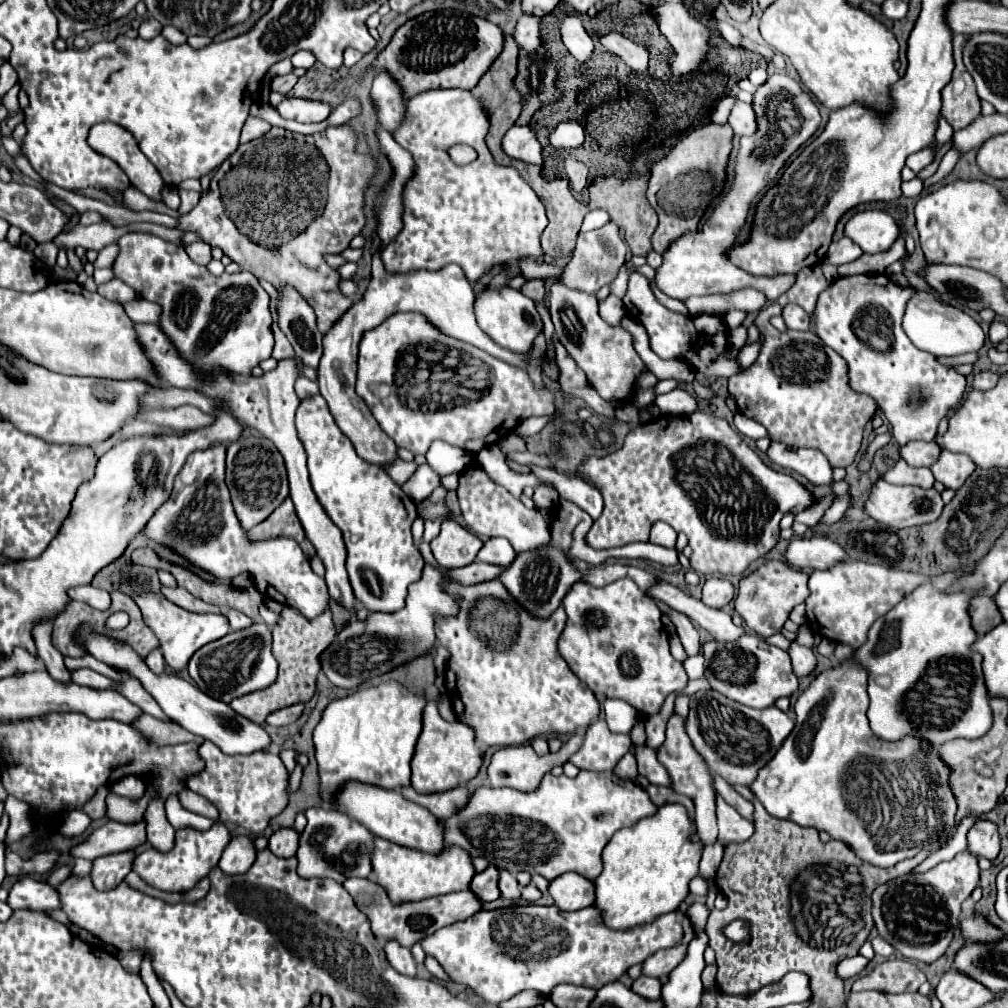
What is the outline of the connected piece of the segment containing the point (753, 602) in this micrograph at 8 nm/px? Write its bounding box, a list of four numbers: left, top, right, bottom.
[734,561,808,637]

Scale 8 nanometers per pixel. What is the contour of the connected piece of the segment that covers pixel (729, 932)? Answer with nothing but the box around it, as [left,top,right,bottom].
[722,919,750,943]

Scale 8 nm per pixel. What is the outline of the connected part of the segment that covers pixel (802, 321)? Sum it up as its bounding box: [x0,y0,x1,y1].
[782,305,808,331]

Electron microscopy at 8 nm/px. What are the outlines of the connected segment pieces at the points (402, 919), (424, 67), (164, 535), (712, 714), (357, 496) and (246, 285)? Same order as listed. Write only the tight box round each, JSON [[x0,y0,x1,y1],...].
[[344,879,482,947],[376,9,504,99],[142,445,330,619],[686,691,794,787],[296,395,424,611],[112,233,274,375]]

